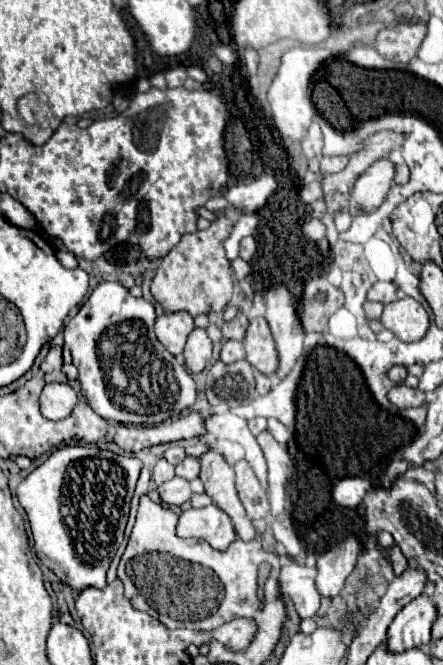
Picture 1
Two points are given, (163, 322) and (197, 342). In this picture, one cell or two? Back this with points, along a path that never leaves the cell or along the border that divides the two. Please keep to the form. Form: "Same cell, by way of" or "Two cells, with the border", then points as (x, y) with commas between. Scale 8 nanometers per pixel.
Two cells, with the border (181, 357), (187, 338), (189, 337), (189, 334), (193, 332), (193, 330), (195, 330), (196, 327)

